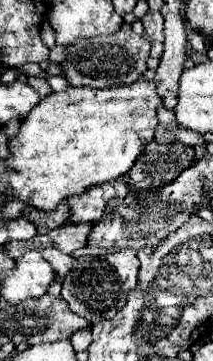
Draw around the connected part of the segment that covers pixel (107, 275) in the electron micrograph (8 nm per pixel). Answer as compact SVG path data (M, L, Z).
M131 249L113 251L95 259L79 259L71 269L71 275L63 279L61 297L69 303L71 309L75 309L77 315L91 319L93 323L99 319L109 319L125 305L127 293L135 289L137 271L139 271L139 259Z

